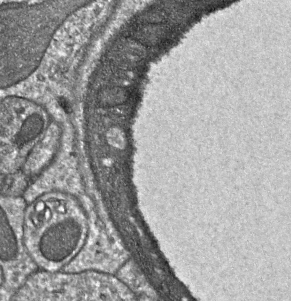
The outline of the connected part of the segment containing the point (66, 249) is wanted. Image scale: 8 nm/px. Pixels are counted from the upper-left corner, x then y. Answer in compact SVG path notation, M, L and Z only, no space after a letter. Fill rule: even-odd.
M52 191L27 205L23 242L39 269L51 273L61 271L83 247L88 234L87 217L78 200L67 193Z

